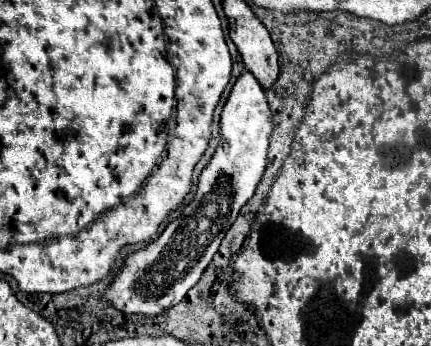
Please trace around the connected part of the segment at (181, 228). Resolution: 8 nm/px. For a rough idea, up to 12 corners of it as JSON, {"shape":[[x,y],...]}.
{"shape":[[243,72],[195,198],[123,258],[101,298],[157,316],[185,298],[267,166],[273,120]]}

